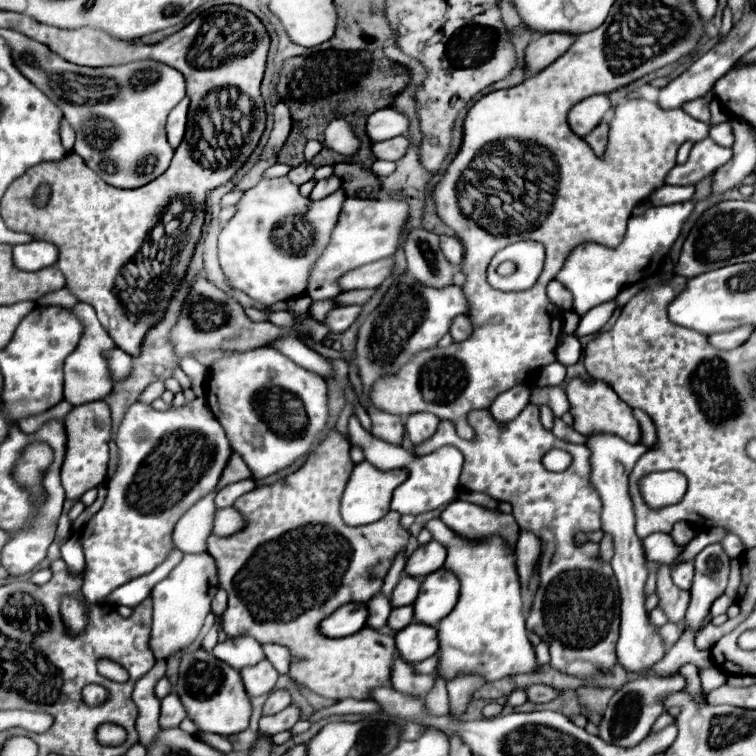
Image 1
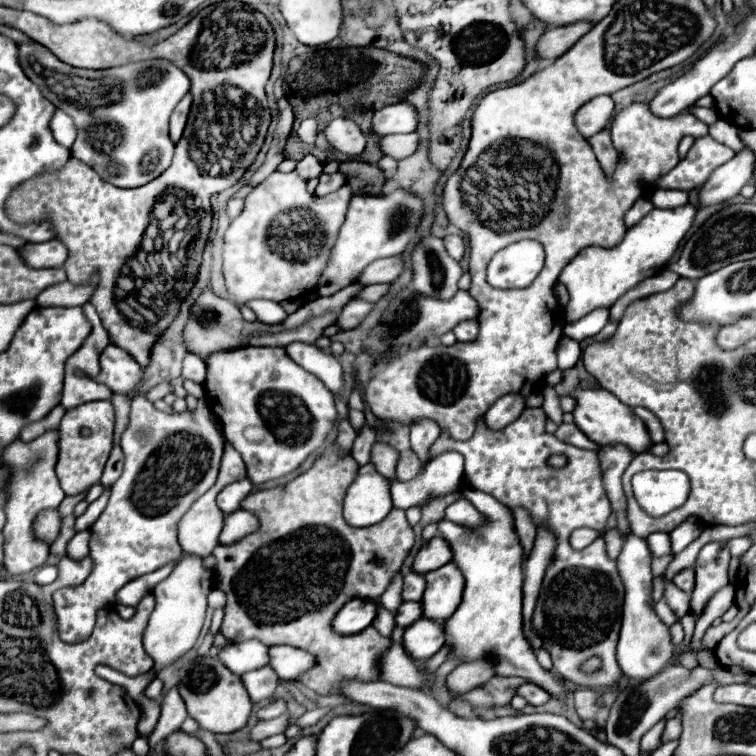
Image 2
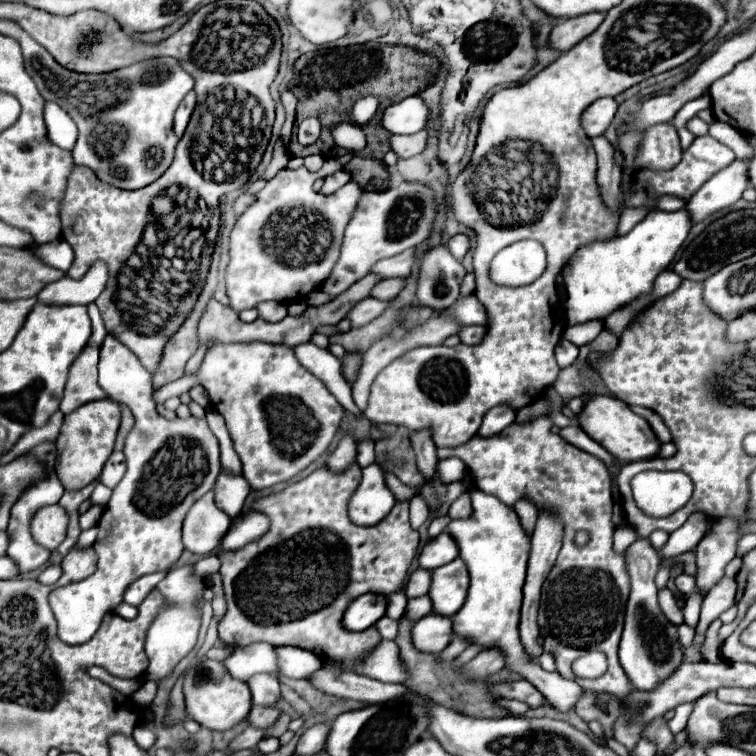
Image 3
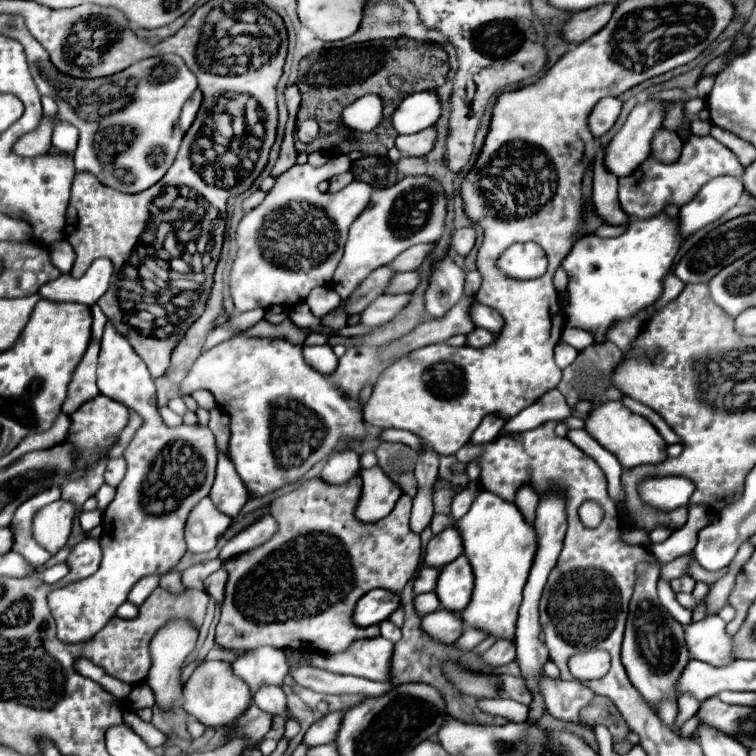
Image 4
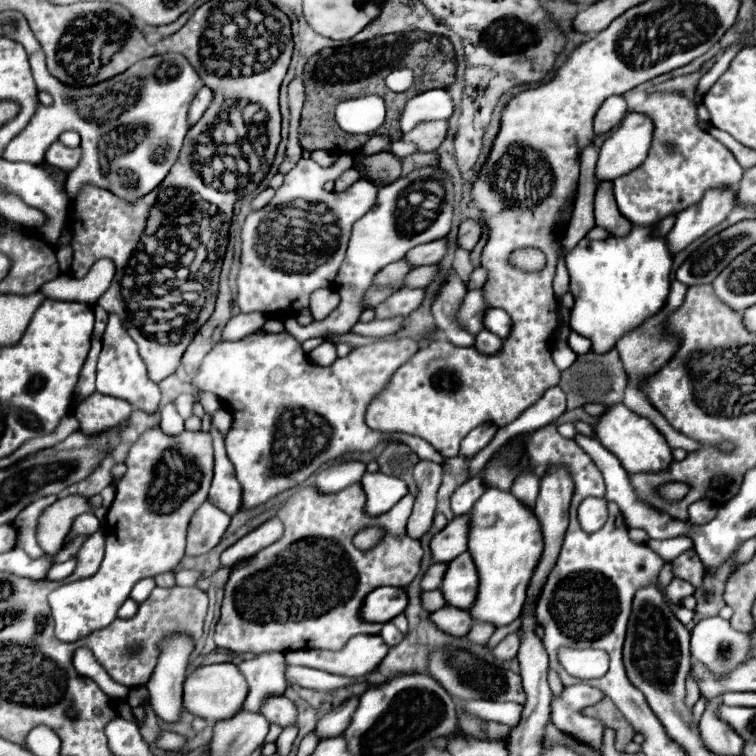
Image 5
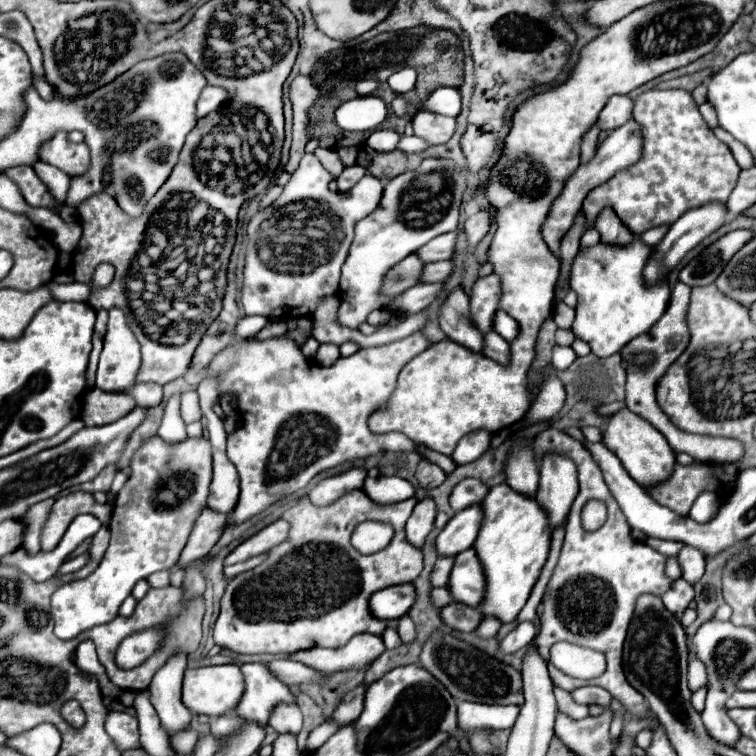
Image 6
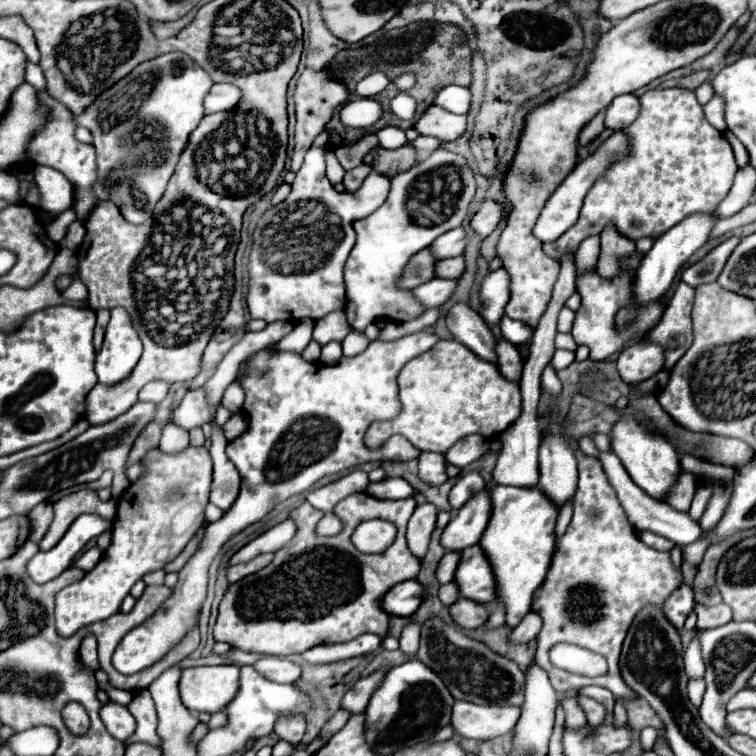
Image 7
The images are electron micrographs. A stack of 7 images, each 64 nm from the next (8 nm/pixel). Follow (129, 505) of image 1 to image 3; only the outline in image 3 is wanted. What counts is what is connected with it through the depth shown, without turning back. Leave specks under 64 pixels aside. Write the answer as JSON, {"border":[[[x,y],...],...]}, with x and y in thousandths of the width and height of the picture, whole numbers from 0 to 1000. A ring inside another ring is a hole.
{"border":[[[140,442],[135,463],[132,463],[132,481],[130,481],[130,508],[132,513],[148,526],[151,532],[167,534],[177,553],[180,561],[172,569],[164,590],[164,603],[167,603],[167,627],[159,635],[159,640],[151,646],[146,664],[138,672],[138,680],[130,690],[132,706],[124,717],[124,725],[130,730],[130,751],[122,762],[116,762],[108,770],[90,772],[82,778],[74,778],[66,783],[66,804],[77,820],[77,844],[90,852],[111,852],[116,849],[124,836],[130,833],[135,817],[148,810],[164,788],[164,780],[183,767],[190,759],[201,757],[214,757],[225,754],[230,743],[238,738],[243,730],[241,720],[241,690],[251,669],[267,659],[272,651],[280,648],[286,630],[291,627],[291,595],[288,595],[288,582],[275,566],[272,556],[251,553],[251,556],[220,556],[206,545],[204,532],[201,497],[198,492],[185,481],[183,471],[172,466],[159,450],[153,450],[148,442]]]}

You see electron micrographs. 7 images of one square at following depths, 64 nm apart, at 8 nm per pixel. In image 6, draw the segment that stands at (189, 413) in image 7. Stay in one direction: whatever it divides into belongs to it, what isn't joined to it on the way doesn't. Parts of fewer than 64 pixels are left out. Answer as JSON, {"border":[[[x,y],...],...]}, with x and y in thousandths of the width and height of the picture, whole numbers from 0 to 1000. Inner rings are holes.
{"border":[[[243,519],[241,521],[241,540],[238,540],[238,550],[243,556],[243,561],[251,558],[262,558],[270,548],[265,542],[265,532],[262,532],[262,519]]]}

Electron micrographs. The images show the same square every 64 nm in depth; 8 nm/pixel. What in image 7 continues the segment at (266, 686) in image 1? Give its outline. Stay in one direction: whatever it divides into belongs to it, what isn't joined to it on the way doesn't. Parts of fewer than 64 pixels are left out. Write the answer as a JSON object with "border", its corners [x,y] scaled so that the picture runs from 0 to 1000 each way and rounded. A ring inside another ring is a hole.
{"border":[[[394,944],[373,947],[373,950],[368,952],[362,968],[365,968],[373,979],[378,979],[378,981],[384,981],[384,984],[392,987],[392,984],[397,984],[397,979],[399,979],[399,974],[402,974],[402,968],[405,968],[405,952],[402,952],[402,947],[394,947]]]}

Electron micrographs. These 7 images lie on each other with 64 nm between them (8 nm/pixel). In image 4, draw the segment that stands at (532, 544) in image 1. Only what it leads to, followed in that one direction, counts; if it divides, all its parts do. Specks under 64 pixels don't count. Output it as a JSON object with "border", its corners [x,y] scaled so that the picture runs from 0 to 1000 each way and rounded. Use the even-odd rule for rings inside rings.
{"border":[[[693,640],[693,643],[688,643],[685,651],[683,651],[683,661],[680,661],[680,664],[683,664],[683,669],[688,672],[688,677],[693,680],[693,685],[696,685],[698,690],[706,690],[706,685],[709,685],[712,661],[714,661],[714,656],[712,656],[712,651],[706,648],[704,640]]]}

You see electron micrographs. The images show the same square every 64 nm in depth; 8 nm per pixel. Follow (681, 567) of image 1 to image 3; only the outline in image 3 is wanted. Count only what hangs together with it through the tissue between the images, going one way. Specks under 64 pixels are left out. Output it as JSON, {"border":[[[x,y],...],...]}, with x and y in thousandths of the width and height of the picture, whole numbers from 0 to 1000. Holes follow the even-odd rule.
{"border":[[[910,759],[894,762],[894,765],[892,765],[892,772],[894,772],[894,778],[897,778],[902,786],[907,786],[907,788],[913,788],[913,786],[918,783],[918,778],[921,778],[921,767],[918,767],[915,762],[910,762]]]}

